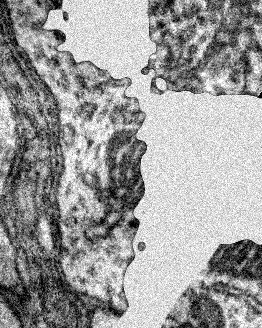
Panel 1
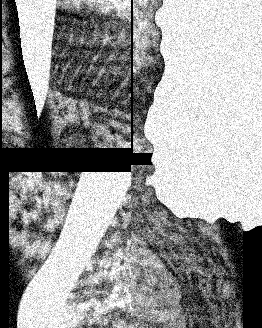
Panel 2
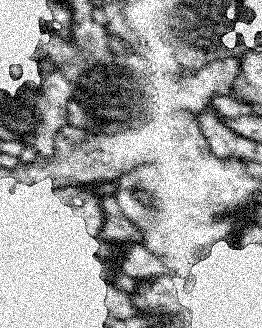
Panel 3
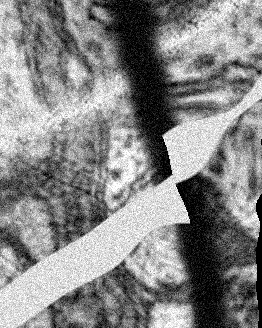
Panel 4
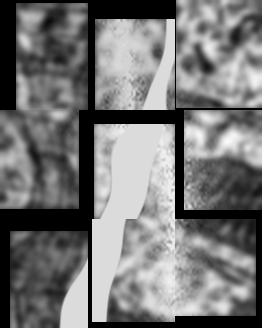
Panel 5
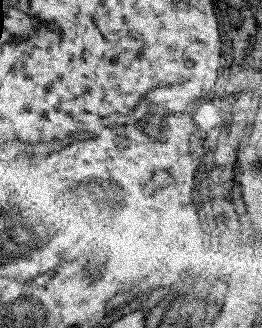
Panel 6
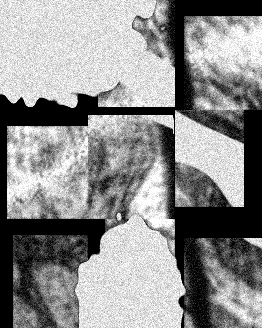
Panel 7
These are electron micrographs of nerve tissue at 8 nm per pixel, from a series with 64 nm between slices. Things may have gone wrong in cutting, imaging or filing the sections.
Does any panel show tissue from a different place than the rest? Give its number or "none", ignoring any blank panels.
3

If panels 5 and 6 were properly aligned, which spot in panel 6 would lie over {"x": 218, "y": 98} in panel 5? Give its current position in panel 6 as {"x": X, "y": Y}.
{"x": 94, "y": 113}

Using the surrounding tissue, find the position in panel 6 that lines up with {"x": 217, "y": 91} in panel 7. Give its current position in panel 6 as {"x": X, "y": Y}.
{"x": 107, "y": 142}

